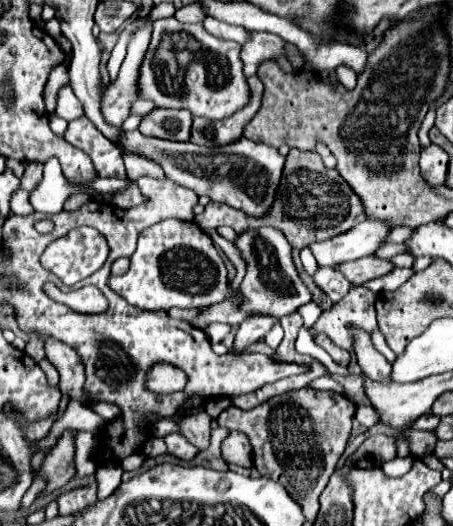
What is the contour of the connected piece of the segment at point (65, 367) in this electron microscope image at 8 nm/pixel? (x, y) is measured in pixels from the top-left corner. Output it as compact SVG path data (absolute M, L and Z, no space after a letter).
M55 338L45 340L45 356L57 368L57 372L61 376L59 390L71 398L77 398L77 400L83 400L85 404L89 404L89 400L83 396L85 370L81 366L81 356L71 346L67 346L65 342L55 340Z

